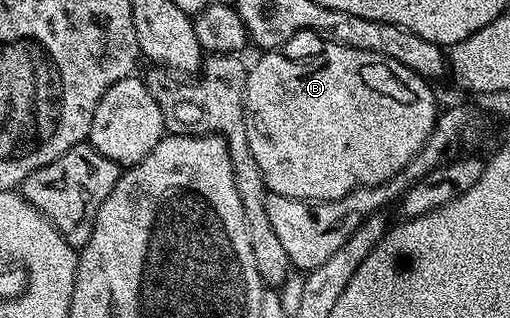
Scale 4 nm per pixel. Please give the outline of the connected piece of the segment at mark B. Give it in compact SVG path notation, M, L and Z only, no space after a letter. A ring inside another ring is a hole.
M328 43L317 53L313 59L291 59L288 55L280 55L279 50L261 54L261 59L256 64L247 68L248 80L244 86L244 120L246 121L246 141L250 145L250 153L254 153L254 161L258 161L258 169L262 169L265 188L273 195L282 197L294 197L319 201L322 199L341 199L346 197L357 187L373 187L384 183L390 177L394 177L403 169L412 158L424 148L428 142L430 133L436 124L438 106L432 96L429 80L406 69L398 61L390 57L382 57L373 51L362 49L350 49L341 43Z

